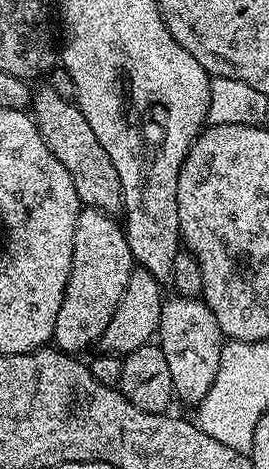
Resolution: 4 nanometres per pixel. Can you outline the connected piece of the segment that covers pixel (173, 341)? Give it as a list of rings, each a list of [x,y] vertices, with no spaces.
[[[174,295],[167,298],[161,307],[158,326],[158,346],[167,358],[171,370],[175,398],[184,403],[197,405],[207,396],[219,372],[220,353],[224,336],[216,317],[201,298]]]

